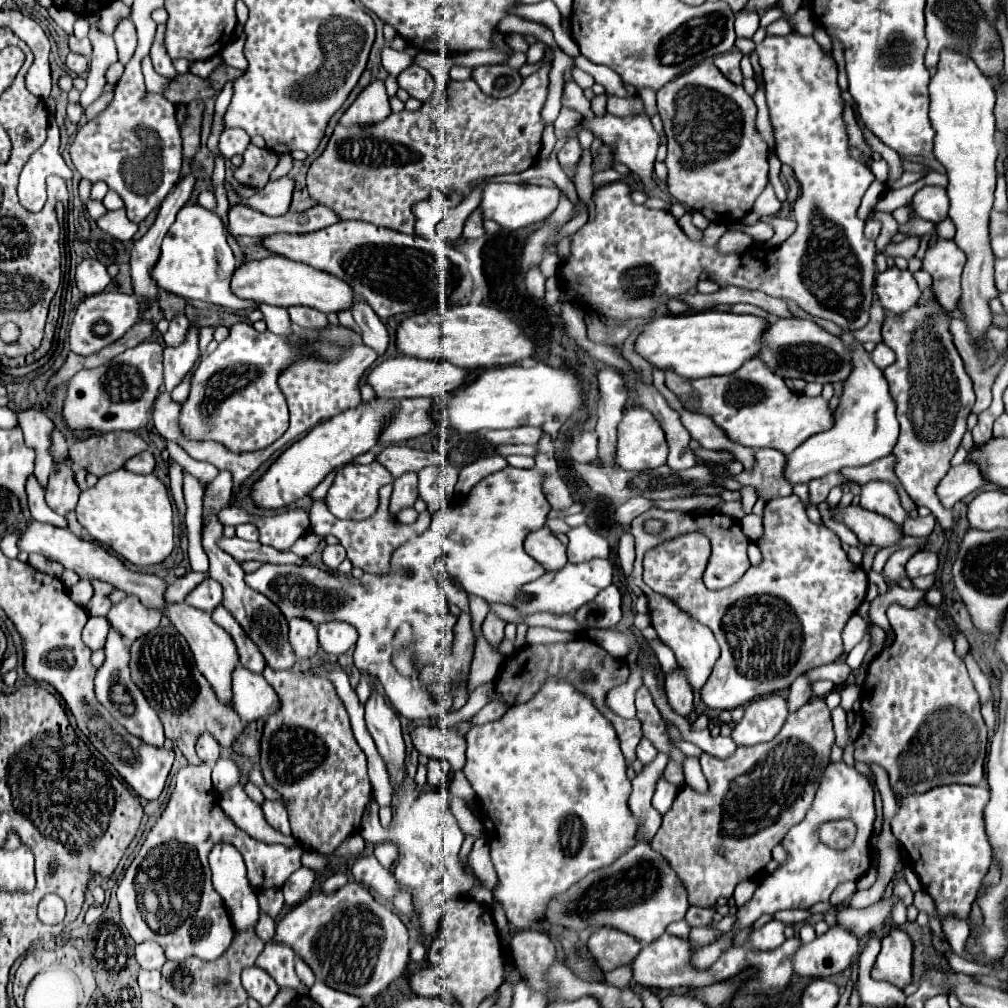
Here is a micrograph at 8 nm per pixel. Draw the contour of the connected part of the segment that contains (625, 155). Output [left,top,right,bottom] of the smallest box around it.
[588,114,662,192]

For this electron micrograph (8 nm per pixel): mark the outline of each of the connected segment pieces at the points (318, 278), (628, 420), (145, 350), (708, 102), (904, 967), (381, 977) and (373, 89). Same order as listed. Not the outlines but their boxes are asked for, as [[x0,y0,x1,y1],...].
[[232,256,354,312],[616,406,668,470],[62,342,162,432],[656,60,768,224],[872,930,912,988],[270,882,408,998],[340,80,392,126]]

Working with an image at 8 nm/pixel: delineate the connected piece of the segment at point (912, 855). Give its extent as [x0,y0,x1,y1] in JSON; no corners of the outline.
[892,784,992,918]

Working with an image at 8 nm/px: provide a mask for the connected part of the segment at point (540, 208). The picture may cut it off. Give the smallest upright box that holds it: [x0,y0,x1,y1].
[480,184,560,230]

